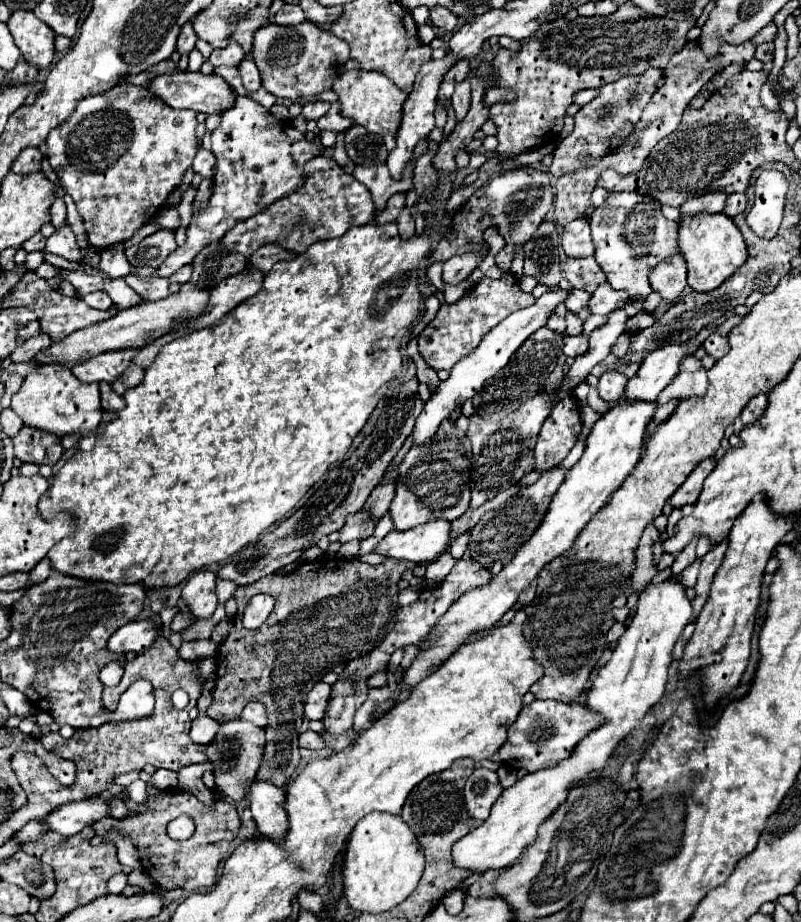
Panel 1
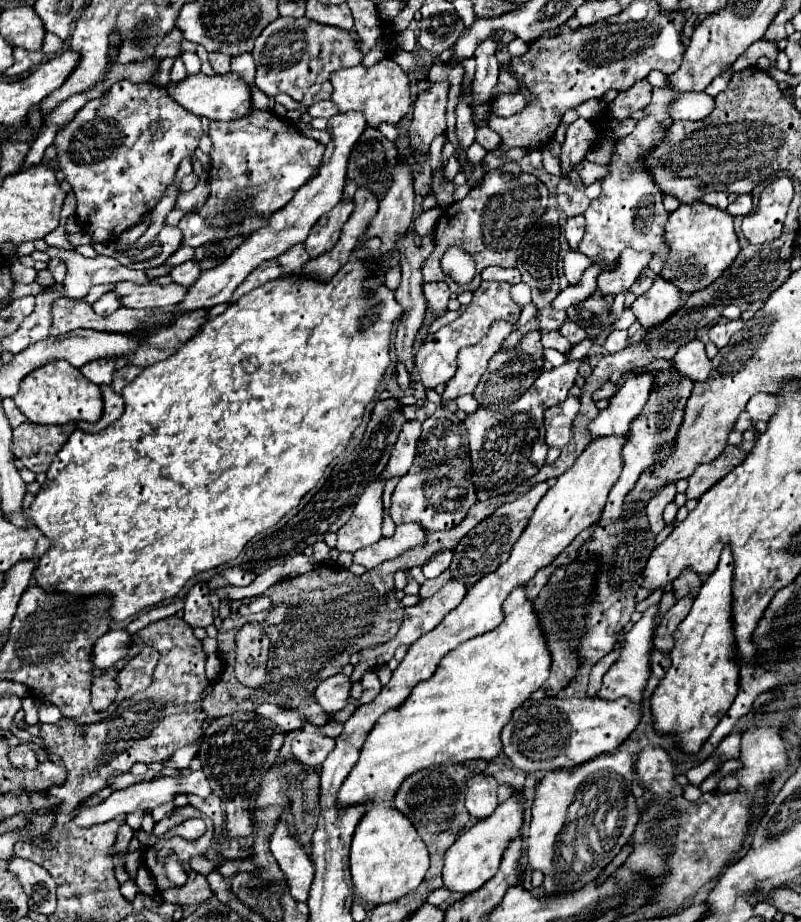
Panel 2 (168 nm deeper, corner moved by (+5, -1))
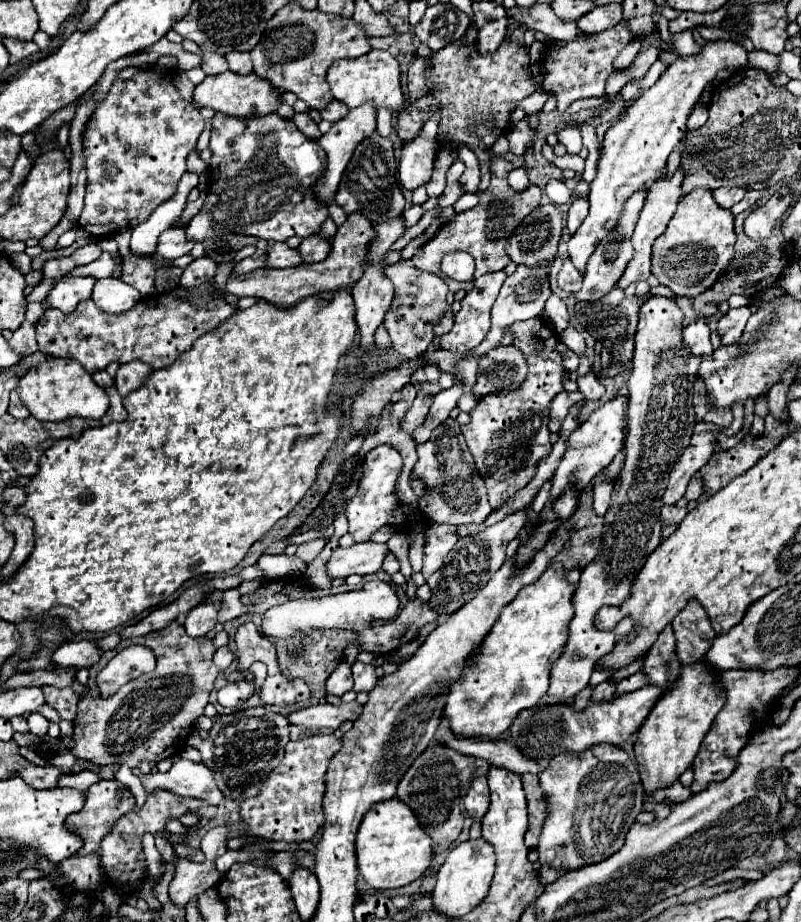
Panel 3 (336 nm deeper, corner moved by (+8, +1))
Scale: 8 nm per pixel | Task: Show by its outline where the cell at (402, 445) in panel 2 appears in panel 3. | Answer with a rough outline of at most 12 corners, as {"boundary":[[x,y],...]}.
{"boundary":[[425,384],[407,410],[401,430],[411,434],[429,412],[437,384]]}

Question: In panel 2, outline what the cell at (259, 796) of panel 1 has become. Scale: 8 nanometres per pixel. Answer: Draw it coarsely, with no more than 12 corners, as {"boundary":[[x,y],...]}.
{"boundary":[[276,824],[270,850],[292,898],[306,902],[314,864],[302,844]]}

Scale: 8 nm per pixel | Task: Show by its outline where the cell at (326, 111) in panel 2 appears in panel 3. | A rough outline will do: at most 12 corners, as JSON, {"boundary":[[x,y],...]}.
{"boundary":[[339,100],[329,102],[321,110],[321,118],[335,122],[349,110]]}

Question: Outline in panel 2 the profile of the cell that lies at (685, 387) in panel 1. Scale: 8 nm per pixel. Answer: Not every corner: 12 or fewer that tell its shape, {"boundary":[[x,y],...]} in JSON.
{"boundary":[[692,340],[674,356],[676,370],[704,382],[712,370],[704,342]]}

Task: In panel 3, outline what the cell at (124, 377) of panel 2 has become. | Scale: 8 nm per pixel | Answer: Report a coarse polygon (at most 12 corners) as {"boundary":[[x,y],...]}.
{"boundary":[[137,360],[121,364],[115,374],[119,394],[127,396],[149,376]]}

